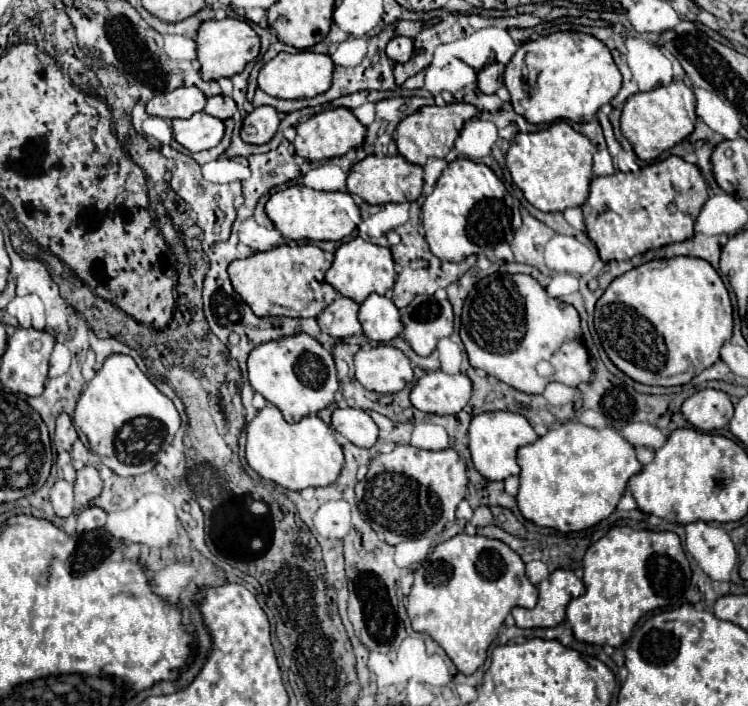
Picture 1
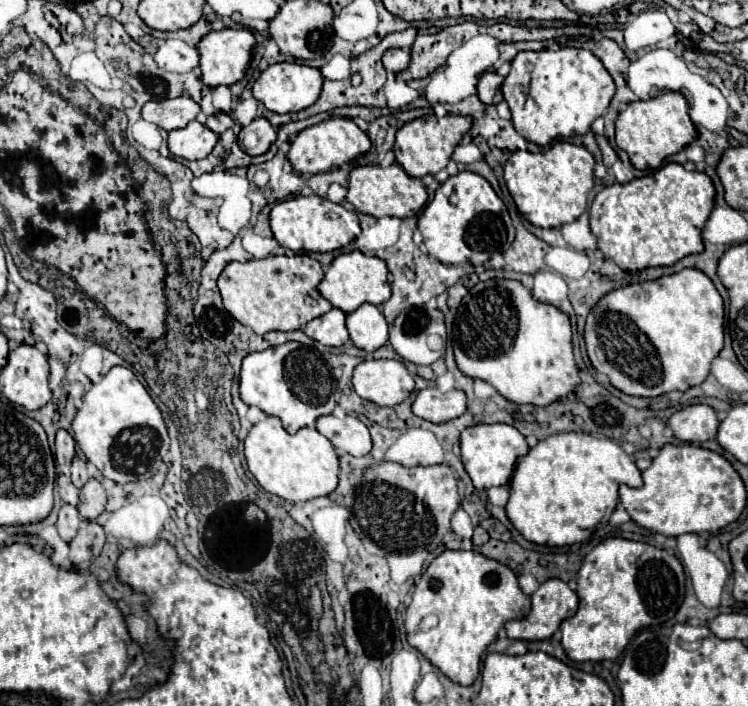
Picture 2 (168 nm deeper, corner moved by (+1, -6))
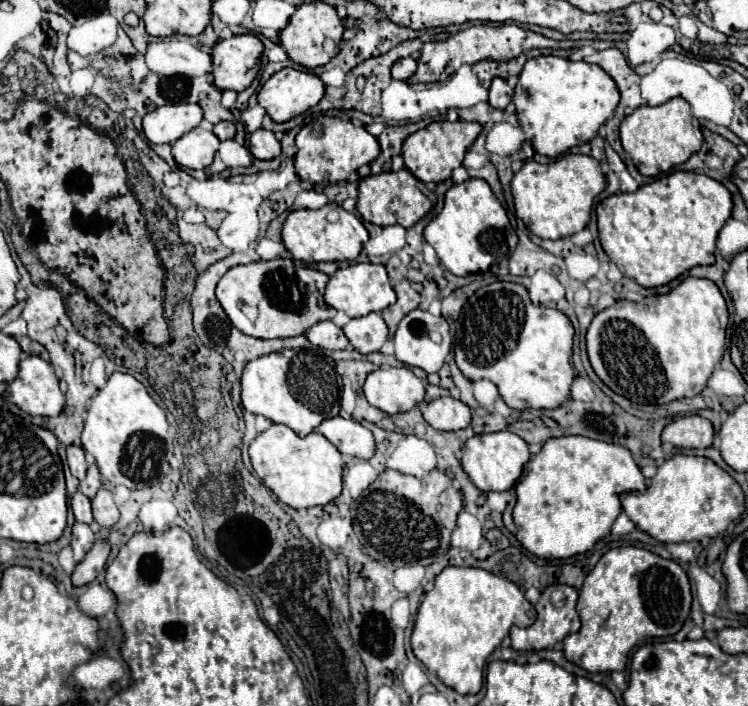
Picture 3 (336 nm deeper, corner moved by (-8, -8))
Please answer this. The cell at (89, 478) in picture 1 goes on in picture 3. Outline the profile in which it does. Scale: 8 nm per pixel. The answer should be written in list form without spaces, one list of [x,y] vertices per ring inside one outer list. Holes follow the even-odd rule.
[[[102,487],[96,497],[92,497],[92,511],[94,511],[94,521],[100,527],[112,527],[118,521],[118,507],[114,503],[114,495],[110,489]]]

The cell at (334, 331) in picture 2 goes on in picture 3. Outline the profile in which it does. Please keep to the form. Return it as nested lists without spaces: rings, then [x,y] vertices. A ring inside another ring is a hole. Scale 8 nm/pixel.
[[[320,321],[306,333],[308,341],[322,349],[348,349],[350,341],[344,337],[342,327],[334,325],[332,321]]]

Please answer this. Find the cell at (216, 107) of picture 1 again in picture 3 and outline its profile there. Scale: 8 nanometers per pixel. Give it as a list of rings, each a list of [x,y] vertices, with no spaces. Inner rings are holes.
[[[220,121],[220,123],[216,123],[214,125],[214,133],[216,133],[216,137],[218,139],[232,139],[234,135],[236,135],[236,127],[234,127],[234,123],[232,121]]]

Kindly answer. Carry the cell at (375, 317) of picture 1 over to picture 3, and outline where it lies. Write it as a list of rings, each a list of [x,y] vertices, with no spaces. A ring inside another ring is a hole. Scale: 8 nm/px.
[[[368,313],[364,317],[350,319],[350,323],[344,327],[344,333],[354,349],[364,355],[380,351],[380,347],[388,341],[388,325],[380,313]]]

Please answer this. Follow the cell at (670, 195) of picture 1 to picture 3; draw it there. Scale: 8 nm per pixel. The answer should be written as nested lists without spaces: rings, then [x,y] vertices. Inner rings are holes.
[[[674,171],[662,175],[654,183],[638,187],[634,193],[618,193],[606,197],[596,205],[598,217],[598,233],[602,249],[608,257],[622,269],[626,277],[632,277],[636,283],[644,287],[660,287],[686,273],[694,265],[710,265],[714,263],[714,243],[716,235],[732,213],[732,197],[730,191],[718,181],[692,173],[692,171]]]

